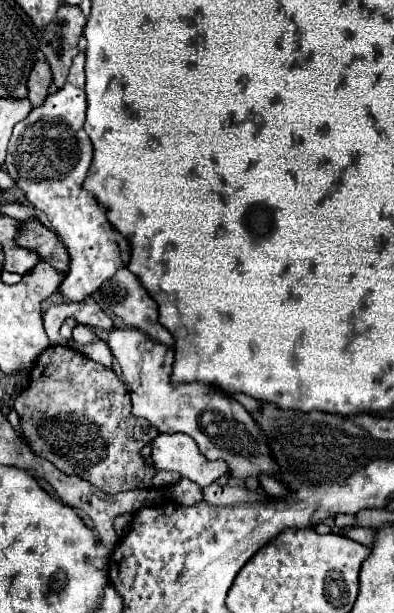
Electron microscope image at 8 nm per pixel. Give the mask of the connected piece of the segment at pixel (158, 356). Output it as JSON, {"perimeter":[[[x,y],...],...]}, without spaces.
{"perimeter":[[[111,328],[107,346],[113,356],[121,364],[125,382],[129,386],[129,394],[133,400],[133,416],[147,418],[159,432],[183,432],[189,434],[203,456],[211,460],[225,460],[229,464],[229,472],[235,478],[249,478],[259,474],[279,476],[277,464],[269,454],[269,446],[259,432],[257,424],[249,416],[249,412],[233,398],[223,394],[217,386],[205,382],[189,382],[175,384],[171,382],[171,364],[173,364],[173,348],[151,342],[139,330],[121,330]]]}

